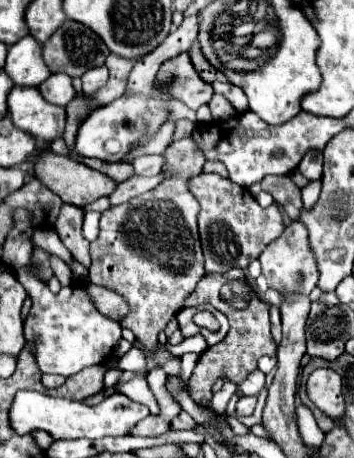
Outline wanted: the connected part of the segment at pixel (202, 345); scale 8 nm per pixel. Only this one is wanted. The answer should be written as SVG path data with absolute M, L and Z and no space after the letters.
M198 333L198 335L192 335L192 337L186 337L180 345L174 345L174 347L168 347L174 355L184 355L184 353L188 353L188 351L194 351L194 353L202 353L204 349L206 349L208 345L206 345L206 339Z

